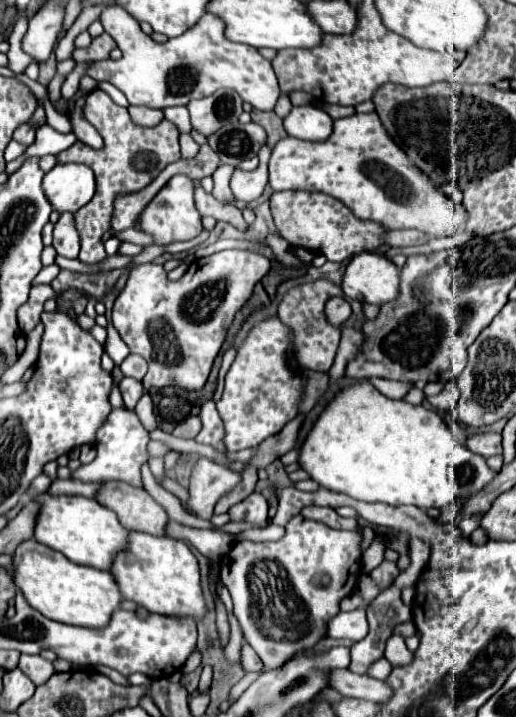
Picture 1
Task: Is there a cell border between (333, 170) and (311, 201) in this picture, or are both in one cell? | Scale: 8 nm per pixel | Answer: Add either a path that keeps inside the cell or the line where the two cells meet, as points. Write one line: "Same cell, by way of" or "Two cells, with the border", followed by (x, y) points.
Two cells, with the border (274, 192), (300, 190), (325, 193), (344, 202), (353, 210), (357, 218), (381, 223), (388, 230)

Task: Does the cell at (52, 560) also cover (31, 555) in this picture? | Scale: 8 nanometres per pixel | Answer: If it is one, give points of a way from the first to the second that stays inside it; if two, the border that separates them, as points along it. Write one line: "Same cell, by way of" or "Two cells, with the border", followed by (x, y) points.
Same cell, by way of (41, 562)

